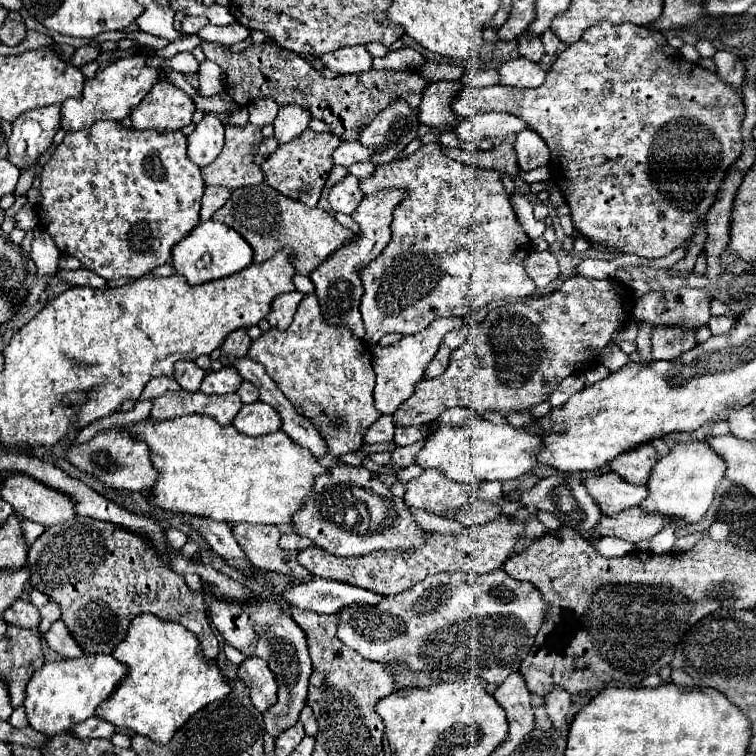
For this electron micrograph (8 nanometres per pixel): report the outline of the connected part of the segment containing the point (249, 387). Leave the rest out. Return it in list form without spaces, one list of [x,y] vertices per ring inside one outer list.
[[[242,381],[240,389],[238,389],[238,395],[240,395],[242,403],[250,403],[250,401],[254,403],[254,401],[258,401],[258,389],[250,381]]]

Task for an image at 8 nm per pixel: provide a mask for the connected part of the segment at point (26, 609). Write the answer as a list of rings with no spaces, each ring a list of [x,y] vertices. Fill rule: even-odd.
[[[20,599],[12,607],[8,607],[4,613],[4,619],[10,625],[16,625],[20,629],[38,629],[40,627],[40,611],[28,599]]]

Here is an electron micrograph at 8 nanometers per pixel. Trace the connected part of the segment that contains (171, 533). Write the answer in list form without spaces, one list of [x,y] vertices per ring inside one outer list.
[[[166,529],[166,531],[164,531],[164,537],[166,537],[168,545],[170,545],[174,551],[180,551],[182,545],[188,541],[188,537],[186,537],[182,531],[178,531],[178,529]]]

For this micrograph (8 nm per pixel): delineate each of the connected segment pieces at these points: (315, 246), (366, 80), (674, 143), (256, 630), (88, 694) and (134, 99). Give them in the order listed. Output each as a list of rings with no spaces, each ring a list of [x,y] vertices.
[[[254,185],[232,191],[232,197],[214,213],[214,221],[220,221],[234,231],[238,231],[254,249],[254,261],[266,261],[278,249],[290,247],[294,251],[292,265],[300,275],[310,275],[330,253],[342,247],[346,241],[354,239],[346,227],[342,227],[334,217],[318,207],[308,207],[304,203],[292,201],[282,193],[276,193],[270,185]]]
[[[268,39],[264,43],[254,43],[252,41],[244,51],[238,51],[238,53],[232,53],[228,47],[224,47],[220,43],[208,43],[208,41],[202,41],[200,49],[206,55],[206,59],[214,61],[224,71],[226,87],[228,87],[228,93],[230,93],[234,103],[247,106],[250,101],[264,99],[264,97],[266,99],[272,97],[278,105],[296,103],[296,105],[302,105],[304,109],[308,109],[314,119],[324,119],[330,125],[330,131],[334,135],[338,135],[340,139],[348,139],[348,141],[356,141],[360,129],[366,123],[370,123],[382,109],[386,109],[394,99],[404,99],[412,107],[412,111],[418,115],[422,91],[430,83],[418,71],[374,71],[374,69],[368,71],[368,73],[356,73],[356,75],[342,75],[342,77],[326,79],[316,69],[312,69],[312,65],[308,65],[308,59],[282,49],[280,45],[274,43],[274,39]]]
[[[602,21],[598,25],[592,25],[582,35],[580,41],[566,47],[556,57],[556,61],[552,63],[552,67],[546,75],[546,81],[540,87],[536,87],[536,89],[514,89],[514,87],[506,87],[506,85],[494,85],[494,87],[486,87],[486,89],[466,87],[452,103],[452,109],[462,119],[474,117],[478,113],[488,113],[488,111],[504,111],[504,113],[512,113],[512,115],[524,119],[528,123],[528,127],[546,141],[548,149],[550,149],[550,163],[548,163],[550,165],[550,181],[556,187],[560,187],[560,191],[570,207],[570,215],[572,215],[572,223],[574,223],[576,231],[582,237],[586,237],[590,241],[590,245],[612,245],[612,249],[620,249],[620,253],[638,255],[644,259],[666,257],[668,253],[672,253],[674,249],[684,245],[688,241],[688,237],[696,231],[696,225],[704,219],[704,215],[712,207],[718,185],[724,179],[728,167],[732,165],[732,161],[738,159],[738,155],[742,151],[740,127],[742,127],[742,119],[744,119],[744,103],[742,103],[742,87],[724,85],[724,81],[720,81],[720,77],[716,77],[716,73],[710,73],[704,67],[690,63],[682,57],[668,57],[664,53],[664,47],[666,47],[666,37],[658,31],[652,31],[648,27],[640,27],[634,23],[614,25],[614,23]]]
[[[258,595],[256,605],[232,605],[232,601],[214,601],[208,607],[208,617],[226,643],[242,651],[246,657],[260,657],[270,663],[270,669],[276,675],[278,683],[278,701],[264,715],[266,731],[276,737],[286,727],[292,727],[298,721],[302,707],[306,705],[308,679],[312,675],[312,661],[308,653],[308,641],[300,625],[294,623],[292,615],[282,611],[280,603],[272,597]]]
[[[104,653],[44,663],[42,669],[38,669],[32,675],[26,687],[24,707],[30,727],[50,737],[66,733],[68,729],[72,729],[72,725],[78,725],[80,721],[86,721],[92,715],[96,715],[98,705],[112,695],[112,691],[126,677],[126,673],[128,673],[126,665],[116,661],[112,655]]]
[[[136,53],[118,59],[116,63],[108,65],[104,71],[96,73],[92,79],[86,79],[82,97],[76,101],[64,101],[62,105],[62,129],[66,131],[80,131],[90,127],[98,119],[114,119],[122,121],[126,115],[130,115],[132,107],[138,105],[146,93],[152,89],[154,83],[158,83],[160,73],[148,65],[146,53]]]

